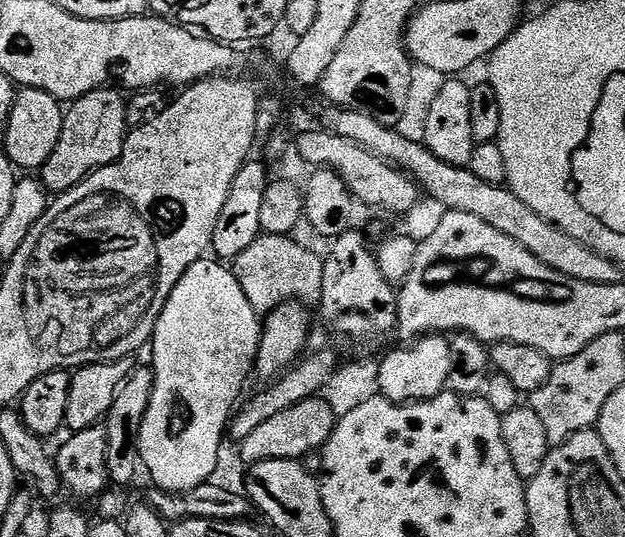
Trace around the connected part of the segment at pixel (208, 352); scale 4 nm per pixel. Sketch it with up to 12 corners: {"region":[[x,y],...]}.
{"region":[[197,260],[153,331],[140,463],[214,477],[262,331],[232,267]]}

